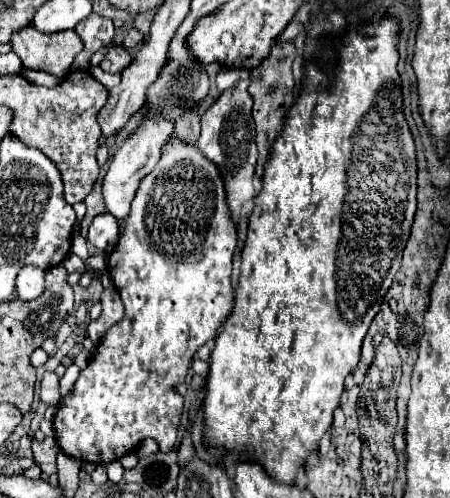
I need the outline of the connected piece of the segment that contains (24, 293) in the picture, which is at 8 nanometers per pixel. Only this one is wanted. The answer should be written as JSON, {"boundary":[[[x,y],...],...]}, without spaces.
{"boundary":[[[25,265],[17,275],[17,295],[19,295],[19,299],[23,299],[23,301],[37,299],[45,289],[43,277],[45,277],[43,269],[39,269],[35,265]]]}

